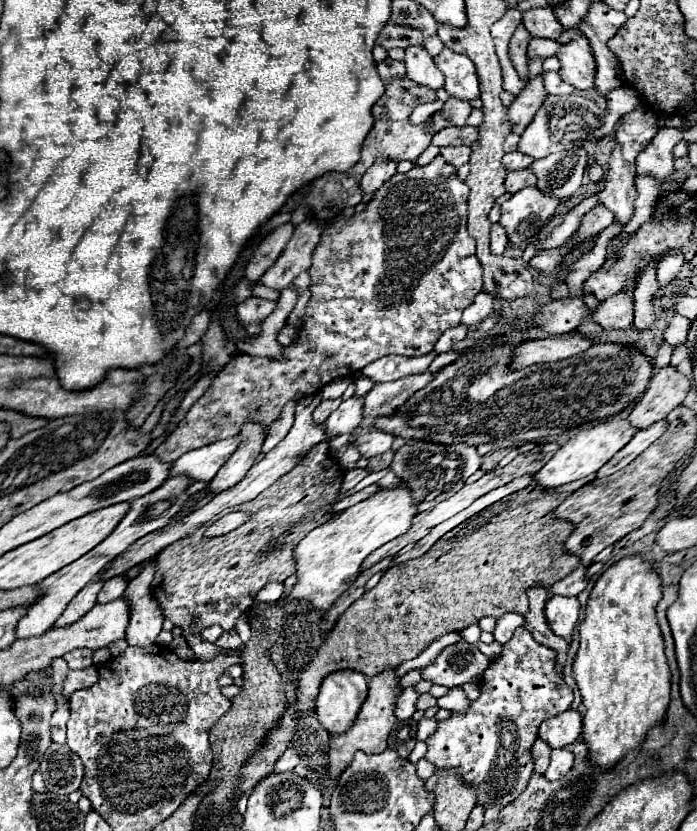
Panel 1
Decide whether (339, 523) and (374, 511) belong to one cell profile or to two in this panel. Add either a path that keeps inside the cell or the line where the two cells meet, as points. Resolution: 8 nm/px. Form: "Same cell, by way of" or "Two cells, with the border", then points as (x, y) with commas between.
Same cell, by way of (356, 526)

